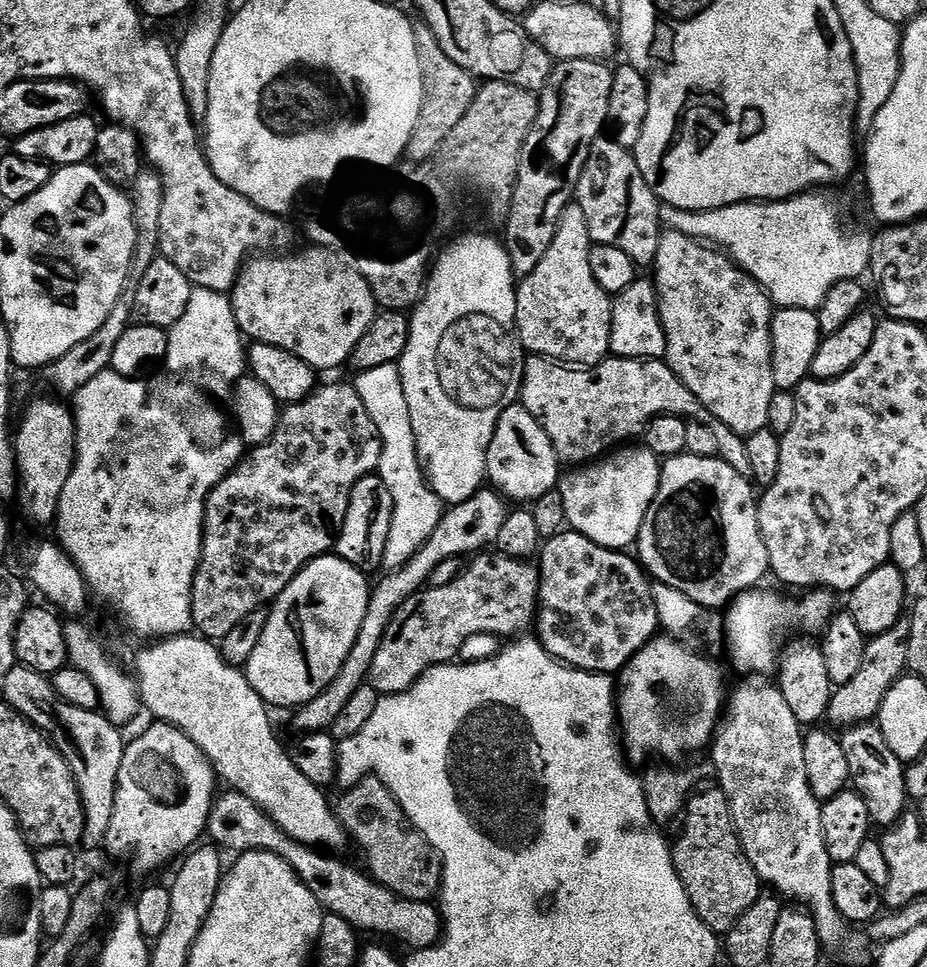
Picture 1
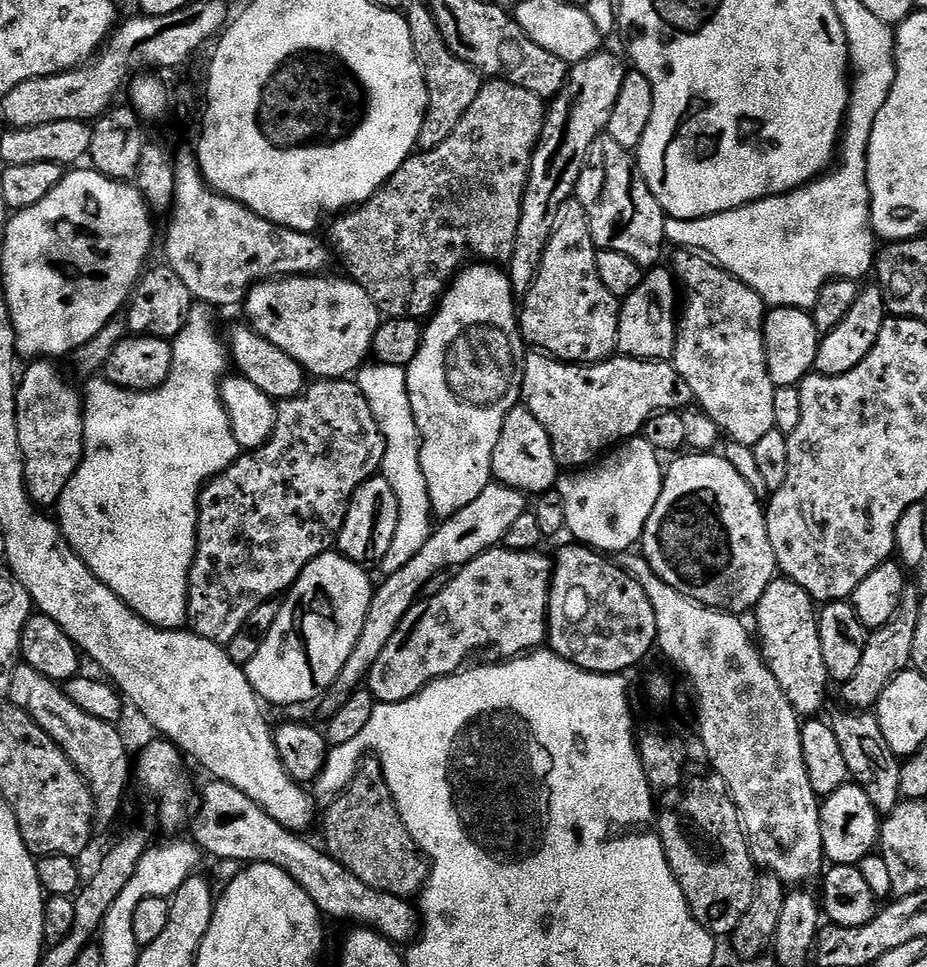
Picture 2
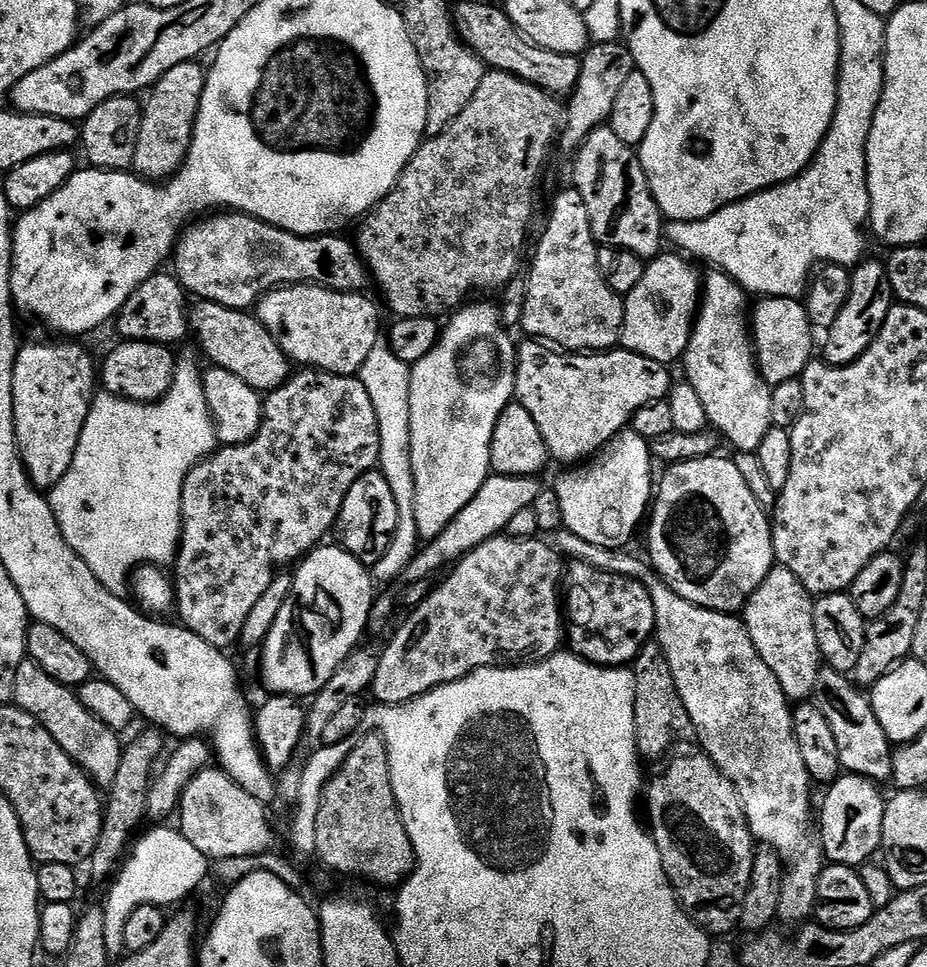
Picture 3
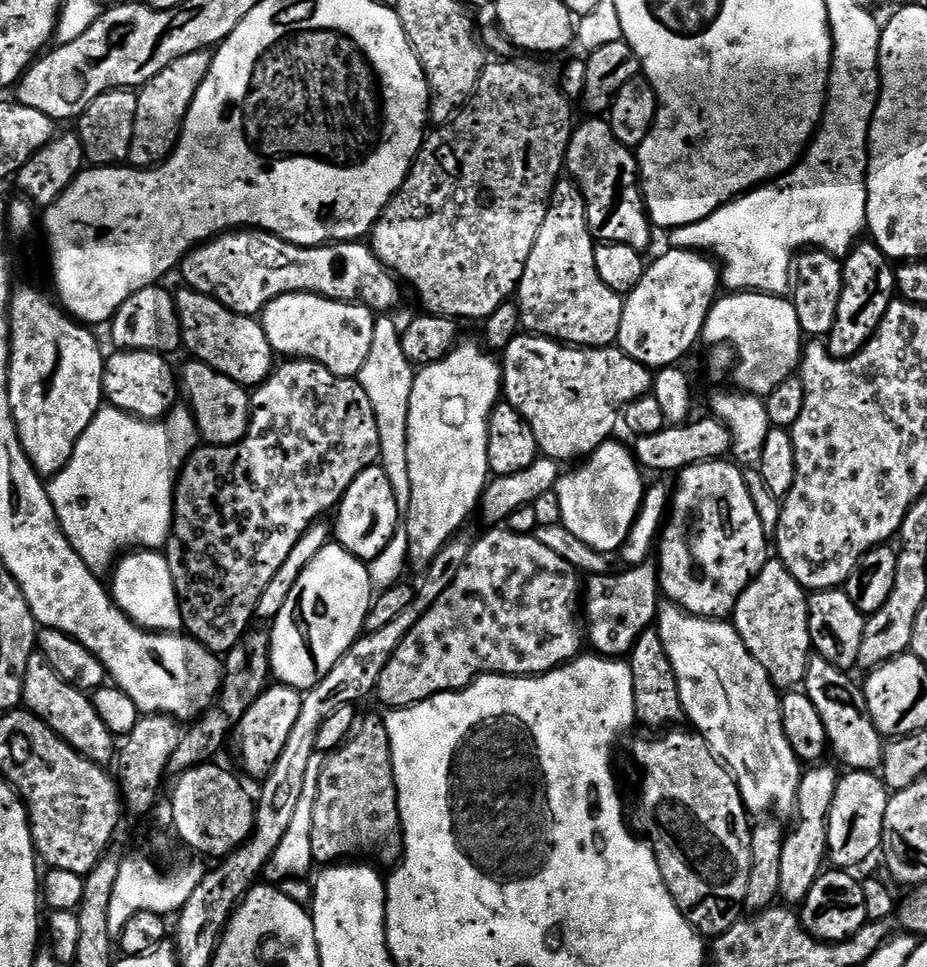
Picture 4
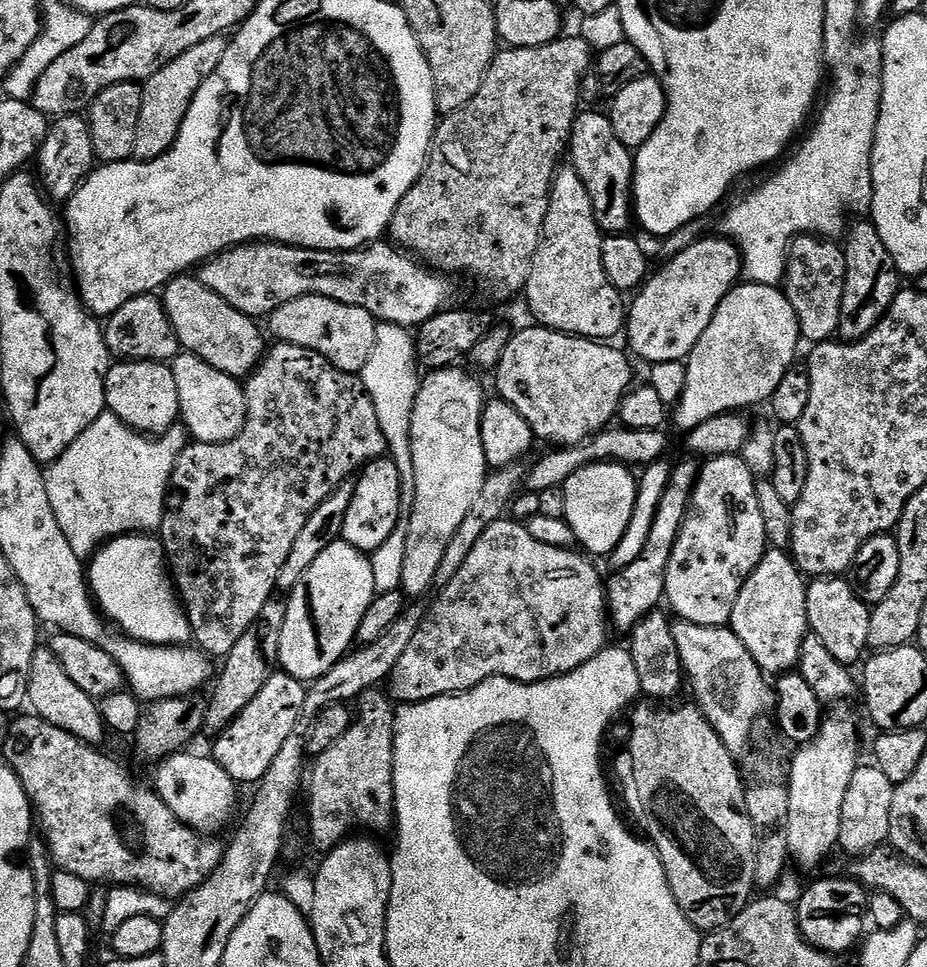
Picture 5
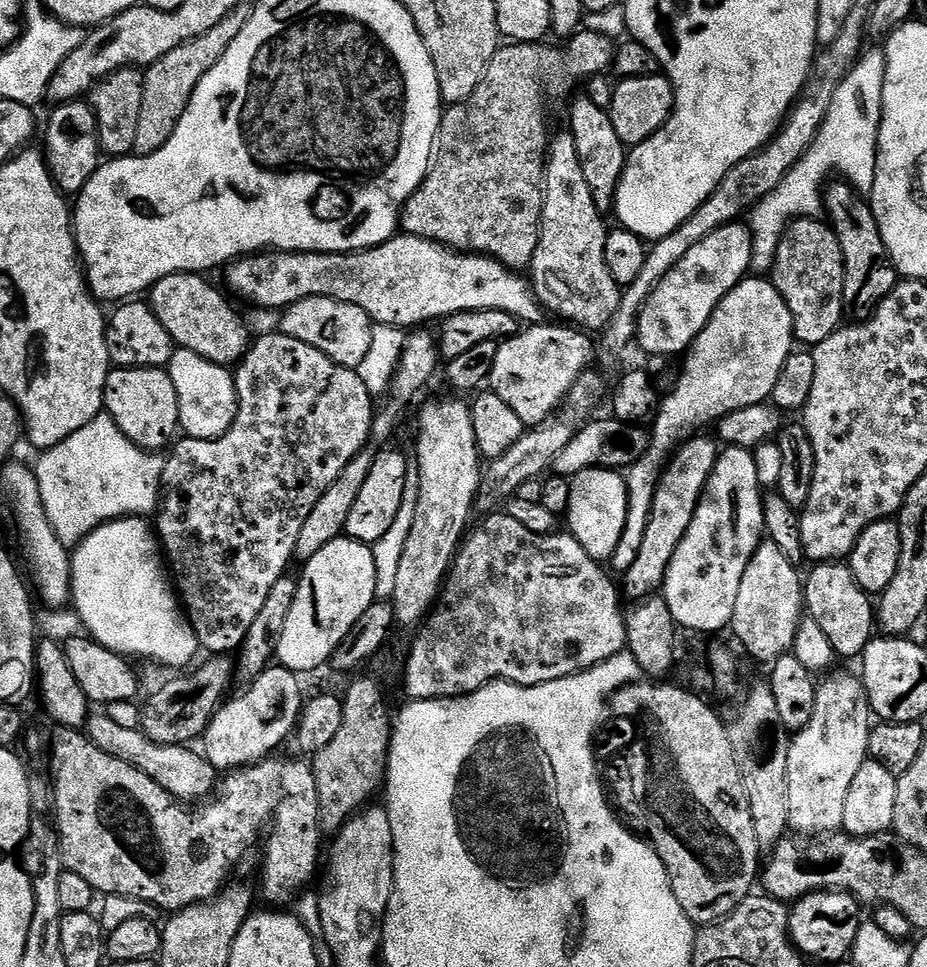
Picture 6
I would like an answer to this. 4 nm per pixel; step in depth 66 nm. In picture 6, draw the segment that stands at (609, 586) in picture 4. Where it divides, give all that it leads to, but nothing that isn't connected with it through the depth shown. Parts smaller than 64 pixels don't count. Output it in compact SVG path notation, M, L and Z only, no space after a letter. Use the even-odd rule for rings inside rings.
M697 434L691 440L684 441L665 464L658 486L654 490L654 506L650 506L650 522L646 530L646 538L642 542L642 550L638 550L638 558L634 558L634 566L630 566L630 570L622 576L624 580L622 592L627 599L629 596L629 601L647 600L649 596L663 589L670 558L674 558L674 550L678 550L678 542L682 542L686 530L690 530L694 510L698 510L698 502L702 498L706 482L721 454L721 449L713 444L704 437L704 434Z

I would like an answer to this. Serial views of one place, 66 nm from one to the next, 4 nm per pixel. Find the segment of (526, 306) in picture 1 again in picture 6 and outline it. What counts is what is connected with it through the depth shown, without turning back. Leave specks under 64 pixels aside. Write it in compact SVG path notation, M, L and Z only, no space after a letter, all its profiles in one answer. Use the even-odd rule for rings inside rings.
M564 130L551 137L542 187L544 205L538 250L534 250L530 265L532 293L545 313L553 312L557 321L592 334L603 333L610 318L614 318L614 310L618 310L622 288L610 278L610 270L606 270L605 217L596 209L592 191L582 174L571 131Z

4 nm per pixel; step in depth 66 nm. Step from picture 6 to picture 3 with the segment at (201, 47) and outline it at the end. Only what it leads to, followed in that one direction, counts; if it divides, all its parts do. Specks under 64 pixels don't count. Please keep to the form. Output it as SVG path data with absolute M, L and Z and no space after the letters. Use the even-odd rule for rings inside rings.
M191 60L166 70L162 78L152 85L147 93L140 113L138 147L134 150L131 171L141 180L167 182L180 171L192 145L192 135L196 129L196 119L200 113L200 103L204 93L206 68L203 63Z

